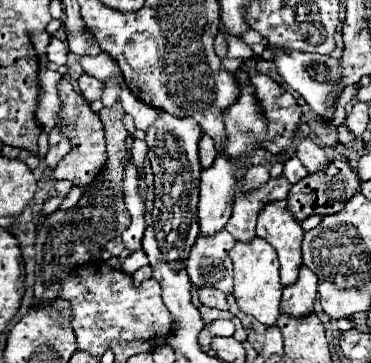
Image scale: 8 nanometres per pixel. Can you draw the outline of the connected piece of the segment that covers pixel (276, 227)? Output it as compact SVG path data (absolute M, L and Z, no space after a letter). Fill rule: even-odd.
M286 199L264 203L258 213L256 235L266 239L278 253L280 259L280 277L282 285L290 285L298 277L298 269L302 265L300 243L302 243L302 227L290 213Z

